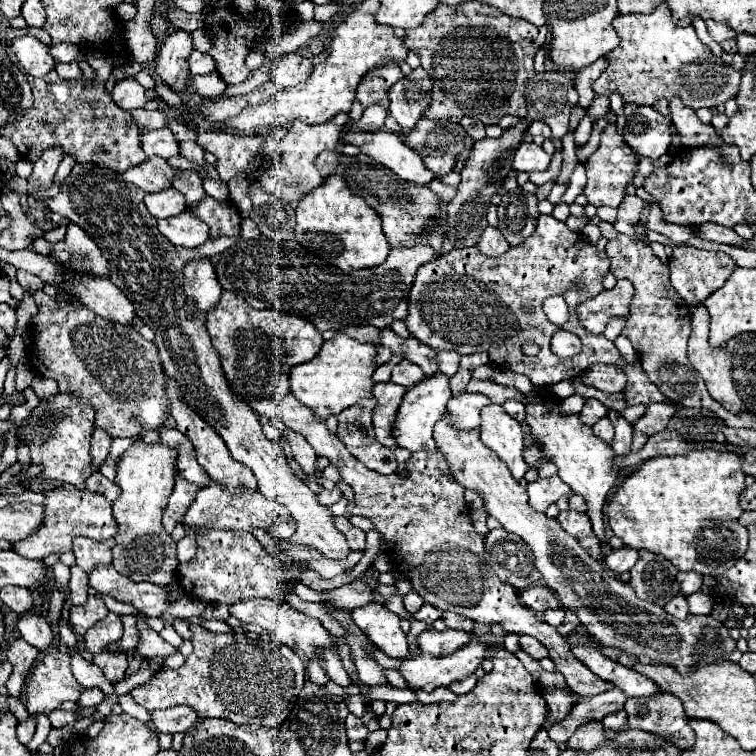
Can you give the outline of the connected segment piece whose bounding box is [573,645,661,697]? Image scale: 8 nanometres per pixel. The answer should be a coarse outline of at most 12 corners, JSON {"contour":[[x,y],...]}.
{"contour":[[593,647],[573,655],[627,697],[655,697],[661,689],[645,675],[605,659]]}

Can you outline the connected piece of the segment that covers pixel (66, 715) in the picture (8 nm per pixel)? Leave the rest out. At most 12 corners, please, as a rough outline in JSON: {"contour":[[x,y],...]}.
{"contour":[[57,709],[49,715],[51,727],[61,729],[71,725],[77,717]]}

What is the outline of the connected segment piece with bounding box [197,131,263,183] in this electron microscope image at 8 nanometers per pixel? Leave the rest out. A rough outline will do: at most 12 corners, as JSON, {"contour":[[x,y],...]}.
{"contour":[[223,131],[199,133],[217,157],[221,181],[245,171],[263,137]]}

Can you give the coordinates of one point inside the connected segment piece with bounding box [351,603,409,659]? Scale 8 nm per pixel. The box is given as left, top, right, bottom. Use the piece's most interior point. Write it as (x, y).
(381, 625)

